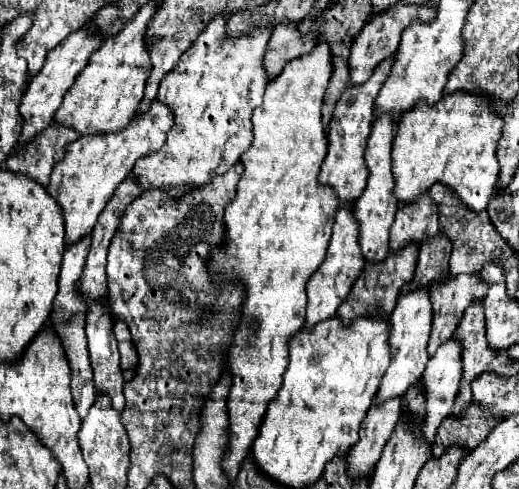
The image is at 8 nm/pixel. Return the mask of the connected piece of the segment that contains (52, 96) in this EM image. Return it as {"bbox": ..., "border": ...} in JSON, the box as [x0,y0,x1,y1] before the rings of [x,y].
{"bbox":[16,25,104,149],"border":[[[86,25],[86,27],[78,29],[76,33],[68,35],[62,43],[58,43],[58,47],[54,47],[46,55],[44,67],[38,71],[38,75],[34,75],[34,79],[30,81],[30,85],[26,89],[26,95],[22,97],[22,103],[20,103],[20,111],[22,111],[22,117],[24,117],[24,127],[22,127],[22,135],[20,135],[20,141],[18,141],[16,149],[22,147],[24,143],[32,141],[32,137],[36,133],[40,133],[46,125],[52,123],[54,113],[62,105],[62,99],[64,99],[66,91],[72,87],[76,75],[86,67],[88,57],[94,51],[100,49],[102,41],[104,41],[104,37],[102,37],[100,29],[96,25]]]}

